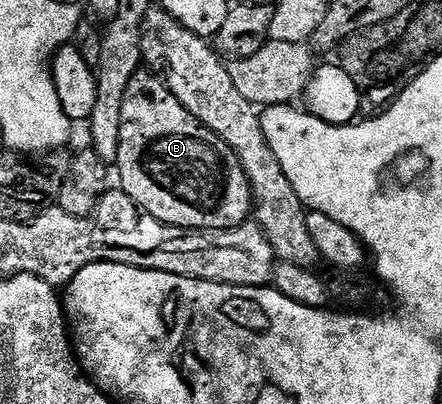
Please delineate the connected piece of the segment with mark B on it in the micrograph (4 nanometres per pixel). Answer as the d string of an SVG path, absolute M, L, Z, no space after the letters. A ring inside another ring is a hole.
M141 70L130 78L126 98L122 98L122 134L118 134L118 158L114 165L120 171L119 187L140 207L141 213L158 218L171 228L209 228L226 230L237 228L253 215L252 187L246 178L242 162L234 150L218 134L202 126L174 98L167 83L151 70Z

